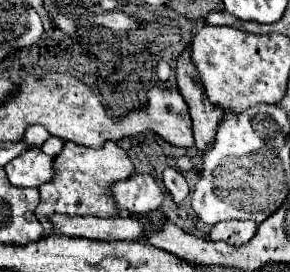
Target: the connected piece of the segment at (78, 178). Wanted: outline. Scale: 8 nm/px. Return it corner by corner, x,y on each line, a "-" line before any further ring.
65,142
59,156
53,160
53,178
39,186
41,204
35,210
37,220
43,224
45,236
55,232
51,214
69,214
69,216
99,216
99,218
117,218
121,210
117,208
111,186
115,182
127,180
133,176
135,166
129,154
117,142
105,142
101,148
87,148
75,142

